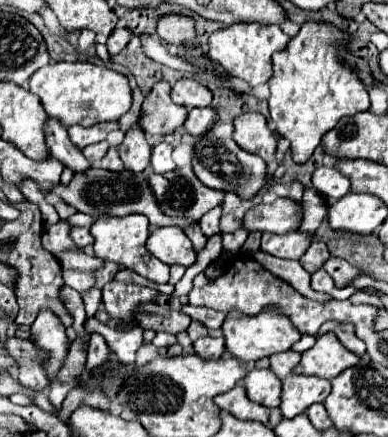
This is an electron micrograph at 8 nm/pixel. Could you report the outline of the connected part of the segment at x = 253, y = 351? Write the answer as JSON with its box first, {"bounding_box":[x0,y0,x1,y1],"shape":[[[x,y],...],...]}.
{"bounding_box":[222,312,300,364],"shape":[[[234,312],[224,322],[222,332],[226,338],[226,350],[246,364],[258,362],[258,360],[268,358],[276,352],[286,352],[292,348],[294,342],[300,340],[300,332],[294,328],[294,324],[286,316],[278,316],[276,312],[262,312],[262,314],[252,316],[252,318]]]}

